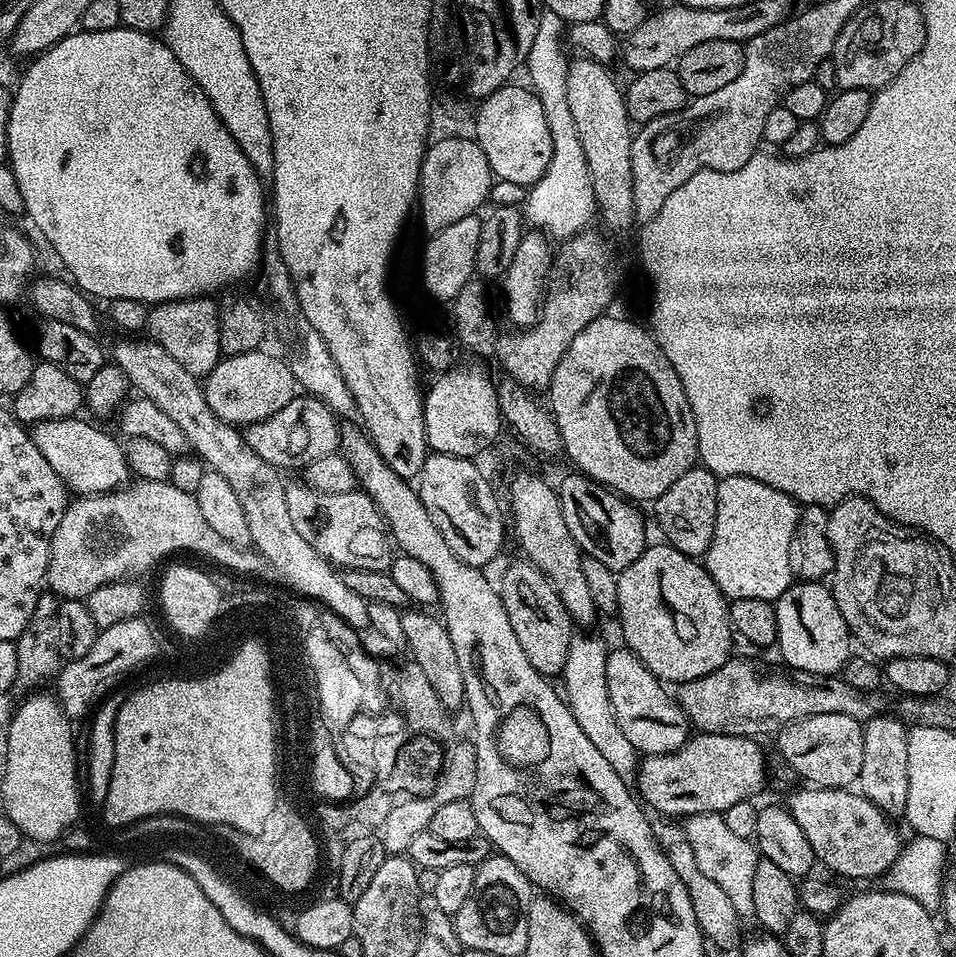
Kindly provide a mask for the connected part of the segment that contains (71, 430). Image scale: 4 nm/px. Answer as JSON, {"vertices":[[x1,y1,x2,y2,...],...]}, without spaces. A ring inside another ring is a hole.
{"vertices":[[80,419,47,420,31,425,30,435,34,446,38,446,42,458,50,462,54,474,62,478,64,487,73,493,98,496,101,492,112,492,130,476,121,441,116,441,110,433]]}

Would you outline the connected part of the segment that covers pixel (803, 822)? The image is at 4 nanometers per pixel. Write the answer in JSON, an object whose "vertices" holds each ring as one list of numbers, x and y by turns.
{"vertices":[[800,787,786,801,786,807,794,822,802,826,802,834,806,834,806,842,810,842,817,861,848,880,883,877,899,858,902,849,902,839,892,825,895,823,882,810,878,810,874,802,860,795,859,791,848,788]]}

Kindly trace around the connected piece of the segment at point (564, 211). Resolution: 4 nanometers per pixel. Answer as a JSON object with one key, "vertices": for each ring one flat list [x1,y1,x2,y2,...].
{"vertices":[[582,142,578,148,566,148,566,172,544,172,542,178,527,189,528,201,522,204,522,212,533,229,540,229,553,241,563,242,572,236,576,226,586,222,586,210,594,210,596,199,590,182,590,170,586,166,586,154,582,154]]}

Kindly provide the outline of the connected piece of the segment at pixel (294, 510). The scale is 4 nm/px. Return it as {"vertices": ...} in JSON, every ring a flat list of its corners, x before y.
{"vertices":[[297,482,297,484,289,483,284,493,286,494,286,506,290,509,290,519,294,521,298,534,302,534,302,538,306,538,306,542,310,542,314,550,318,550,323,560,327,560,329,564,340,570,361,568,362,570,387,572,391,569,394,548,390,543,389,533,386,531,384,517,377,510,376,503,364,491,353,490,342,494,326,494,314,490,309,484]]}

